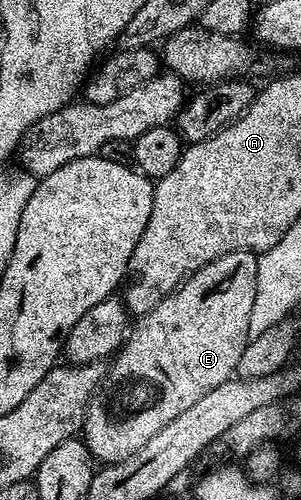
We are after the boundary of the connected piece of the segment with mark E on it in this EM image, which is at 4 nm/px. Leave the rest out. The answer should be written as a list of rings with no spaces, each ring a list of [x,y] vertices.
[[[235,251],[210,261],[210,265],[202,265],[202,269],[198,269],[193,275],[189,275],[175,291],[171,291],[161,303],[154,305],[154,309],[150,309],[150,313],[139,316],[131,324],[120,350],[107,364],[109,367],[106,367],[106,378],[97,387],[96,393],[92,400],[88,402],[88,408],[86,409],[82,438],[93,460],[99,461],[101,459],[99,462],[107,465],[130,459],[134,453],[138,453],[138,449],[142,449],[142,445],[146,445],[146,441],[150,441],[150,437],[155,437],[162,428],[170,425],[170,421],[174,421],[174,417],[178,417],[186,409],[190,409],[190,405],[195,405],[201,397],[206,397],[206,393],[210,393],[210,389],[218,389],[218,385],[222,385],[236,375],[236,367],[242,361],[242,353],[248,348],[250,338],[248,333],[250,329],[250,309],[254,305],[254,289],[256,288],[256,274],[258,273],[256,260],[257,256],[251,251]]]

